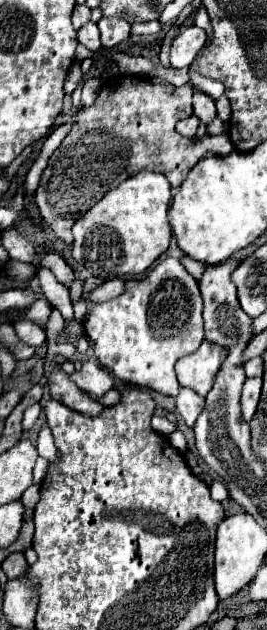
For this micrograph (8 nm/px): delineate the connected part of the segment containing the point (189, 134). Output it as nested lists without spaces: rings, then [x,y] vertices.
[[[190,116],[190,118],[180,120],[176,124],[176,132],[182,134],[184,138],[194,138],[196,136],[196,130],[198,130],[198,124],[200,124],[200,120],[196,116]]]

